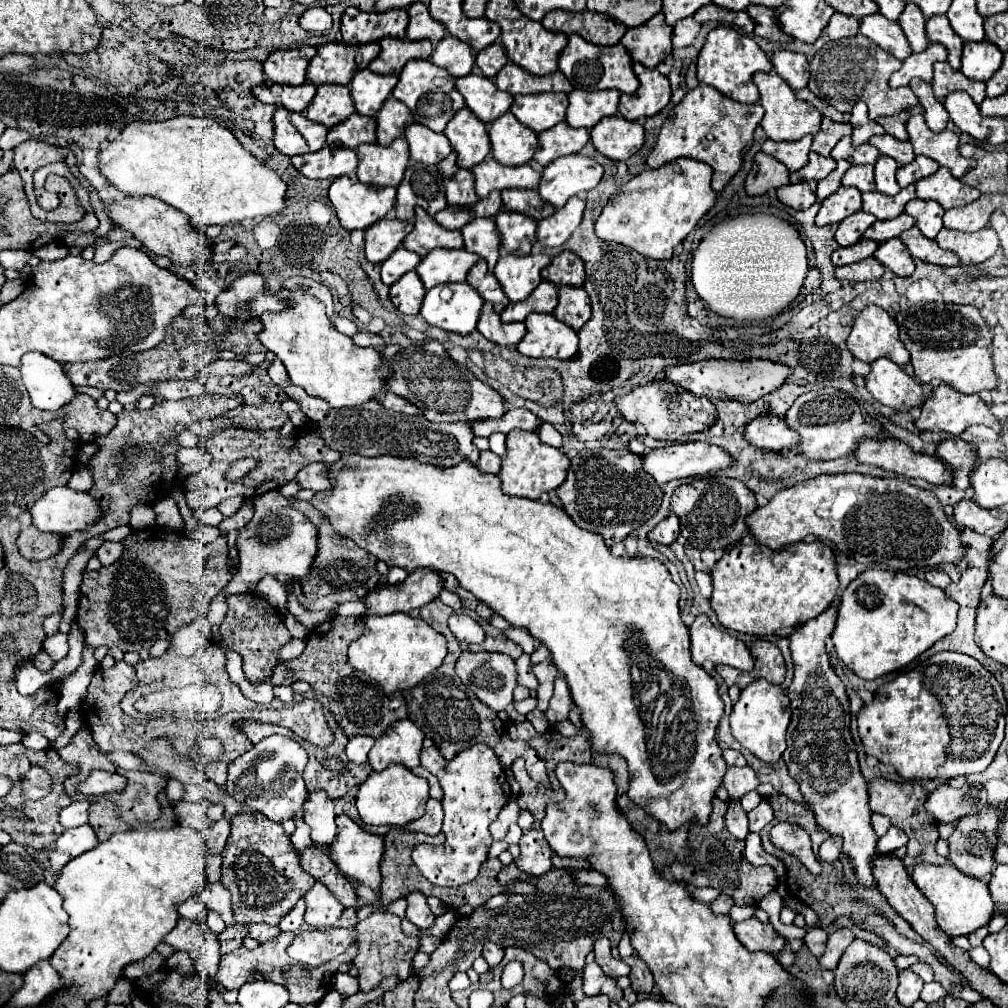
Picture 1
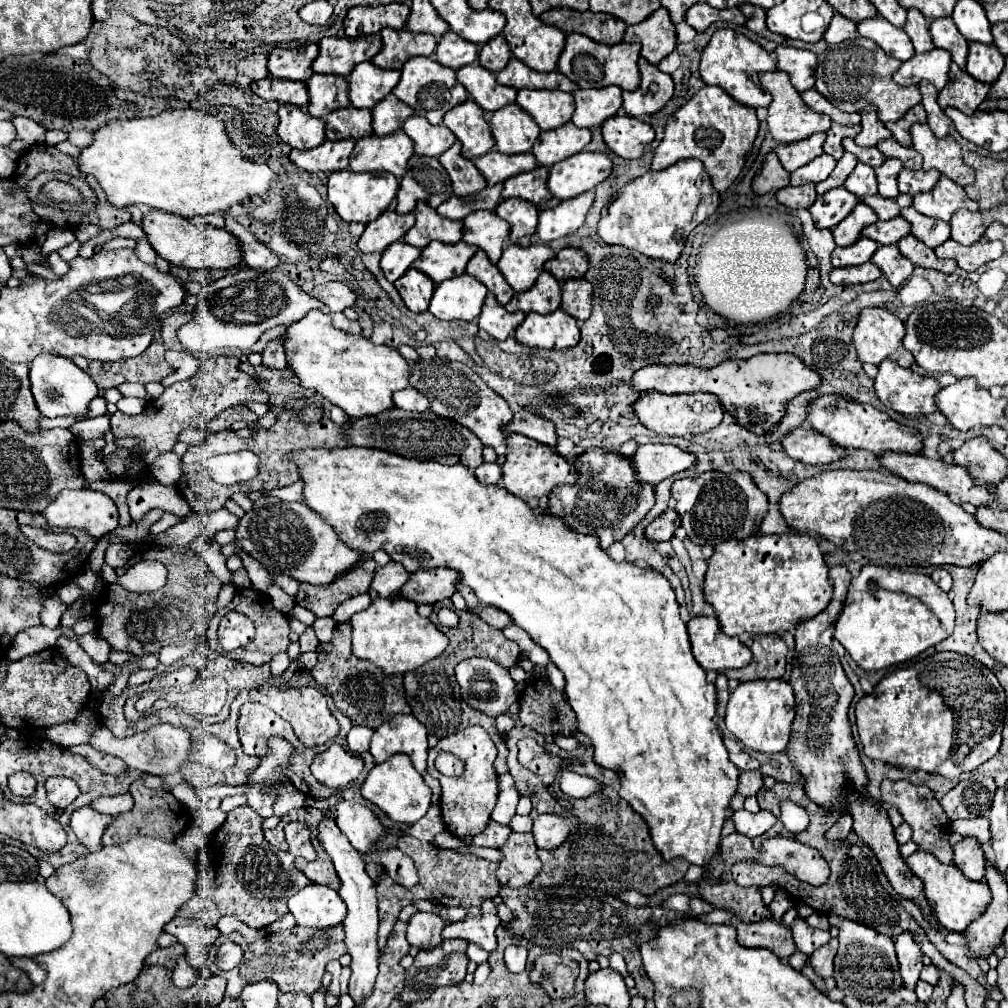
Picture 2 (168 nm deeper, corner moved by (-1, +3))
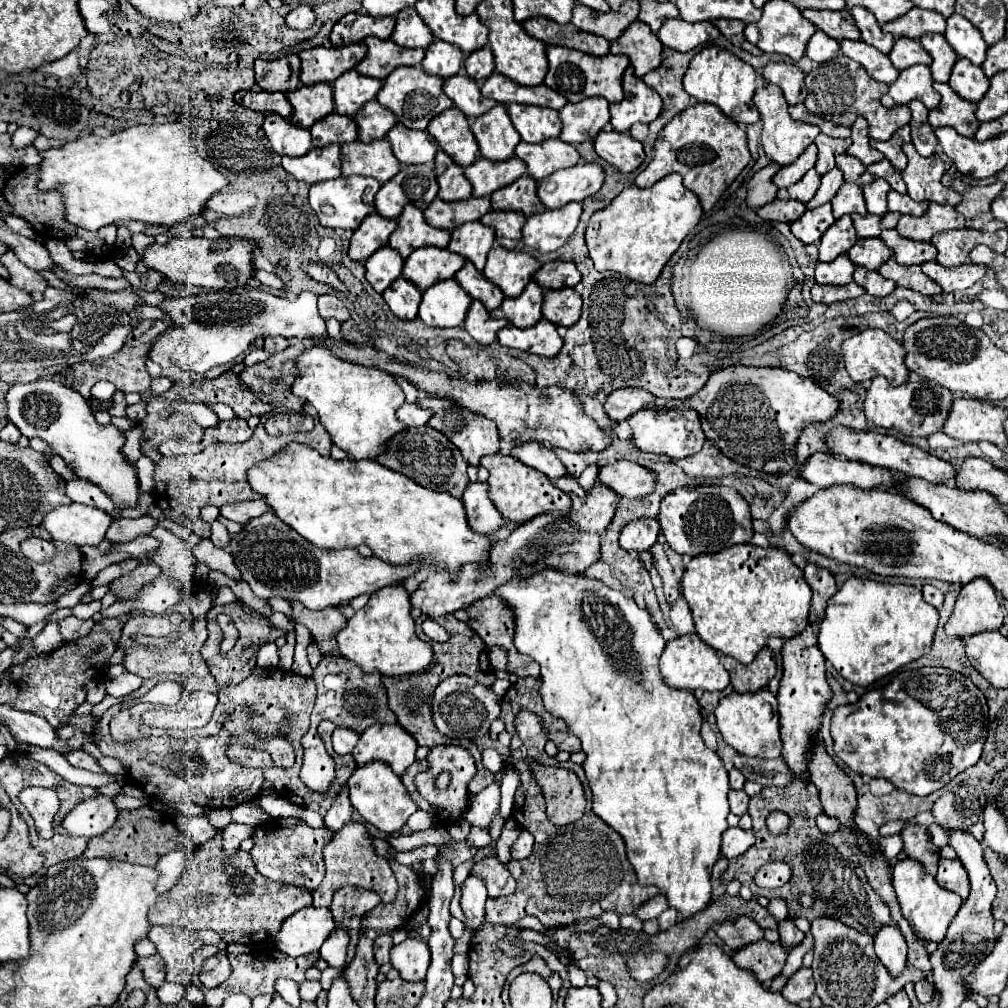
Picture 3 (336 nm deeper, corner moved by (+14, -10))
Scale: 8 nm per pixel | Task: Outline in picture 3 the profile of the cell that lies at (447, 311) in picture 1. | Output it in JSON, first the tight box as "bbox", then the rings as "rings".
{"bbox":[419,278,473,328],"rings":[[[453,278],[437,282],[433,284],[433,288],[427,288],[423,292],[419,318],[427,326],[439,326],[439,328],[459,326],[465,320],[471,300],[473,298]]]}

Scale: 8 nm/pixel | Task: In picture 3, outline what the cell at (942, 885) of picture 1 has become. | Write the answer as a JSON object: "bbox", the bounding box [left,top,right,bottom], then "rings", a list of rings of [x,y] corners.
{"bbox":[893,858,963,942],"rings":[[[911,858],[899,860],[895,864],[893,888],[897,892],[897,898],[899,898],[899,904],[901,904],[901,910],[903,910],[903,918],[911,924],[915,936],[923,942],[941,942],[945,938],[947,926],[955,918],[963,900],[953,892],[945,892],[935,882],[935,878],[931,874],[927,874],[925,868],[917,860],[911,860]]]}

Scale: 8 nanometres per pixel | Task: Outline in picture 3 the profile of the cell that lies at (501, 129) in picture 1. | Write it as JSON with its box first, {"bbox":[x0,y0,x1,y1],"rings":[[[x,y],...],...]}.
{"bbox":[471,104,521,160],"rings":[[[497,104],[487,114],[475,118],[471,122],[471,132],[477,138],[481,156],[489,160],[511,158],[515,146],[521,142],[503,104]]]}

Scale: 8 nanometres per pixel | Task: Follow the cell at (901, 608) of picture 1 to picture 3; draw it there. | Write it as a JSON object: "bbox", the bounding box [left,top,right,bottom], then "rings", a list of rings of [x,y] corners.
{"bbox":[819,578,937,686],"rings":[[[849,578],[827,602],[819,630],[819,648],[833,668],[857,686],[869,686],[893,670],[925,656],[937,628],[937,610],[909,584]]]}

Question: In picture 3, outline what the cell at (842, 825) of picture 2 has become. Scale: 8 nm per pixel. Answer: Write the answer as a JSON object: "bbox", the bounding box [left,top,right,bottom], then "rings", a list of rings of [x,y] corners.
{"bbox":[817,812,839,834],"rings":[[[821,812],[819,816],[817,816],[817,826],[825,832],[825,834],[835,834],[837,830],[839,830],[839,820],[837,818],[833,818],[833,816],[827,816],[825,812]]]}

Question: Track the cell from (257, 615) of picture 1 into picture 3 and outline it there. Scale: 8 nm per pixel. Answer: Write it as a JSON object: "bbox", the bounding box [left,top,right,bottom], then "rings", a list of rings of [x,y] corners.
{"bbox":[205,600,285,686],"rings":[[[237,600],[237,602],[233,602],[233,604],[227,604],[227,606],[219,606],[219,612],[223,612],[223,614],[231,616],[233,624],[235,624],[235,626],[237,626],[237,630],[239,630],[239,640],[237,640],[235,648],[233,648],[231,652],[223,654],[219,660],[217,660],[217,656],[209,656],[209,658],[205,658],[205,662],[209,664],[211,676],[215,678],[217,686],[239,684],[239,682],[241,682],[241,680],[245,680],[245,678],[247,678],[247,674],[253,670],[253,666],[255,666],[255,656],[257,656],[259,648],[261,648],[263,644],[267,644],[267,642],[275,642],[279,636],[283,636],[283,634],[285,634],[285,630],[283,630],[283,628],[273,626],[265,616],[261,616],[261,614],[253,612],[247,604],[243,604],[243,602],[239,602],[239,600]]]}

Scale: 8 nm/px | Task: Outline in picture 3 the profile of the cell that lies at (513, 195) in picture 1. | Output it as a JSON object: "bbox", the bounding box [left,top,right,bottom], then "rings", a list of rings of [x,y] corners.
{"bbox":[491,176,545,216],"rings":[[[521,176],[513,184],[491,194],[493,210],[515,210],[525,216],[539,214],[545,210],[537,198],[537,182],[531,176]]]}

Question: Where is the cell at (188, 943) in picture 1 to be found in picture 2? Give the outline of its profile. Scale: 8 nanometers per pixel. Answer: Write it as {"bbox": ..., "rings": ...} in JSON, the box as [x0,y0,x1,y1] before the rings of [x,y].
{"bbox":[164,917,220,969],"rings":[[[174,917],[164,931],[174,935],[178,943],[186,947],[186,961],[194,969],[202,969],[206,965],[208,951],[220,935],[216,927],[206,927],[202,921],[190,921],[182,917]]]}

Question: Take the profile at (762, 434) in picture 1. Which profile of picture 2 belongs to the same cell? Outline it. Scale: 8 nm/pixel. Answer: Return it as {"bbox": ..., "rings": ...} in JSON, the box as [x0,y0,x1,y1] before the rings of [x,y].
{"bbox":[782,427,844,465],"rings":[[[804,427],[792,429],[782,439],[782,451],[792,459],[798,459],[808,465],[828,465],[832,461],[838,461],[844,453],[840,447],[832,445],[828,437]]]}

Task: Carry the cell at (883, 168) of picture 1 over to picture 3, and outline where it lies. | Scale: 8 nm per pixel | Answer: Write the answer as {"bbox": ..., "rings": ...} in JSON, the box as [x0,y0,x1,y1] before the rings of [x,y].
{"bbox":[863,178,891,216],"rings":[[[875,178],[871,184],[863,186],[863,194],[865,194],[869,214],[875,214],[875,216],[887,214],[887,192],[889,190],[891,188],[883,178]]]}

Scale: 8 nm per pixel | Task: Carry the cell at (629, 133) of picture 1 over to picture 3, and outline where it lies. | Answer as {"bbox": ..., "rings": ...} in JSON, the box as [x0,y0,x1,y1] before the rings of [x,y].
{"bbox":[595,130,645,172],"rings":[[[613,130],[613,132],[599,132],[599,134],[597,134],[597,138],[595,138],[595,152],[597,152],[605,162],[617,166],[619,172],[633,172],[633,170],[643,162],[643,158],[645,158],[641,142],[633,140],[627,132],[621,134],[621,132],[615,132],[615,130]]]}

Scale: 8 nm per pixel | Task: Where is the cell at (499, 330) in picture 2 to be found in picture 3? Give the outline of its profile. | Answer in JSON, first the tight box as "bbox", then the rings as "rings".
{"bbox":[463,300,509,346],"rings":[[[473,300],[469,312],[467,312],[467,318],[463,322],[465,330],[475,338],[475,342],[487,346],[491,344],[495,338],[497,338],[497,332],[507,326],[509,320],[507,318],[491,318],[489,316],[489,310],[479,302],[479,300]]]}

